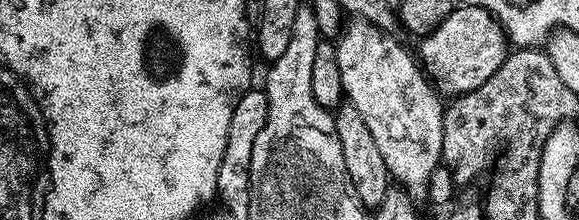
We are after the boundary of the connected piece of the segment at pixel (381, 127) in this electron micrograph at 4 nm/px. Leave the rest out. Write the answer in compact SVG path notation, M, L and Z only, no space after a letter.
M347 19L342 35L336 40L340 78L344 82L345 99L363 115L380 154L384 154L391 177L401 187L418 194L427 187L433 171L443 163L444 104L411 49L409 52L394 36L370 21Z

